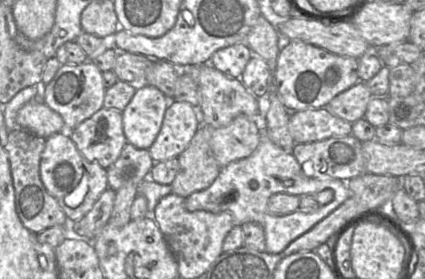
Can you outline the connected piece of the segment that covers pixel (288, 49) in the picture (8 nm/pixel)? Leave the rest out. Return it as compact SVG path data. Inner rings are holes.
M301 40L284 41L275 69L277 92L283 105L289 112L323 108L335 96L349 89L359 81L358 67L359 62L356 58L338 56Z

